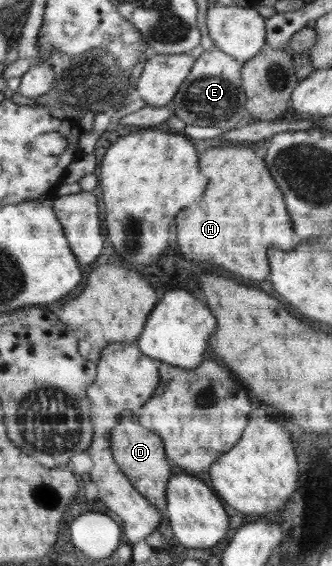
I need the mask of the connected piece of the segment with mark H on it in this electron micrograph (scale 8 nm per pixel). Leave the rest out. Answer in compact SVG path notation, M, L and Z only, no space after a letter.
M215 147L201 157L201 173L209 177L203 197L177 215L177 243L185 261L221 265L249 281L263 281L269 275L267 251L271 247L291 251L300 245L293 233L283 193L263 163L245 147Z

